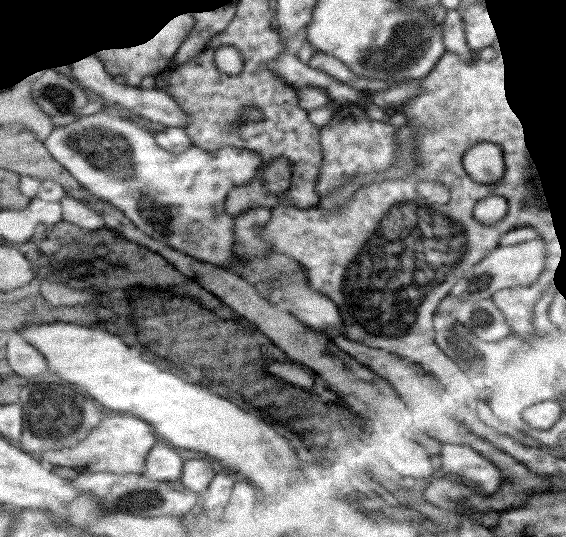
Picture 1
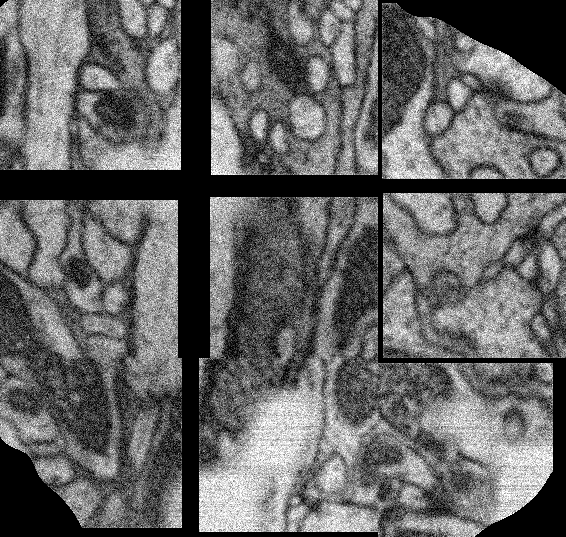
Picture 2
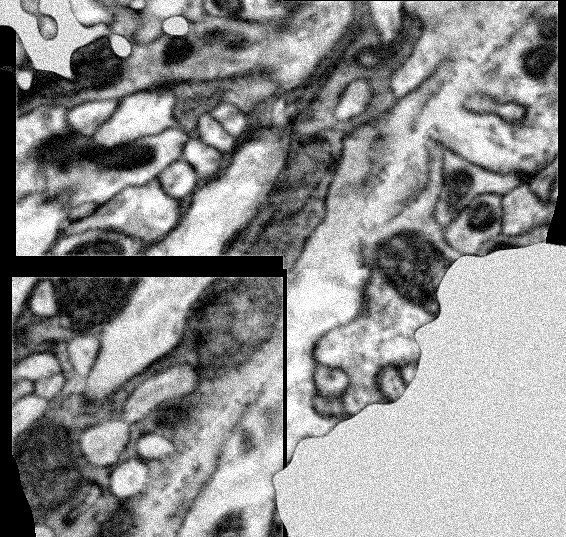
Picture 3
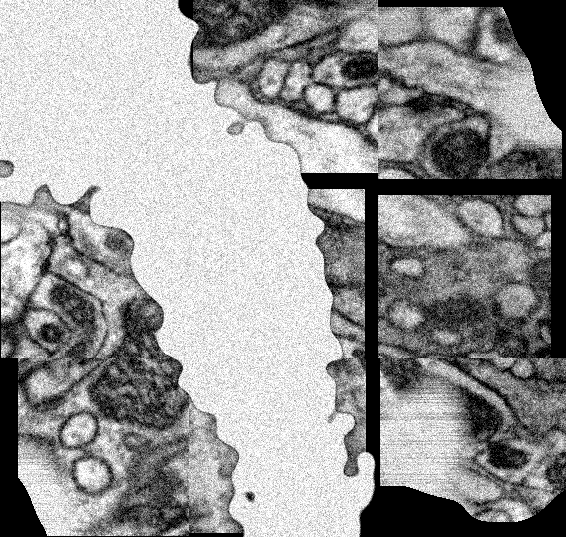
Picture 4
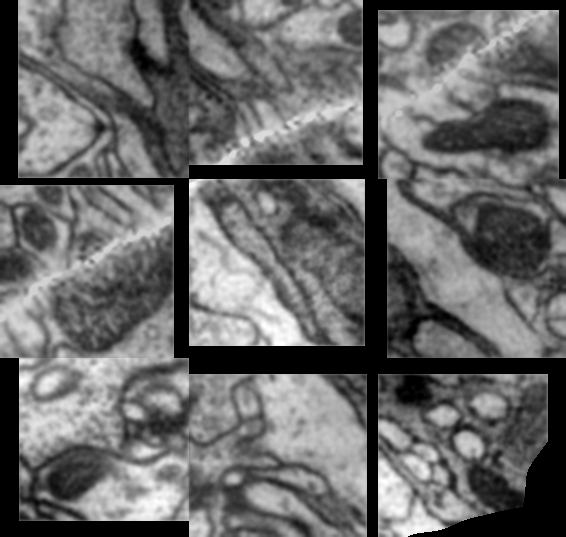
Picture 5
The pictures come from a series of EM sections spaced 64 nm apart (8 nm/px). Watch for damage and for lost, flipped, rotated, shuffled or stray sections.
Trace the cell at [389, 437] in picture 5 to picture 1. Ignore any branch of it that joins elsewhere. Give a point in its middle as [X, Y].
[72, 210]

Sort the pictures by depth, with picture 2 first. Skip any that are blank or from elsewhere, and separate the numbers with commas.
2, 4, 1, 3, 5

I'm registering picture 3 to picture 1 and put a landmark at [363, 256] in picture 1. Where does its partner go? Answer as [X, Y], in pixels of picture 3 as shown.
[413, 296]

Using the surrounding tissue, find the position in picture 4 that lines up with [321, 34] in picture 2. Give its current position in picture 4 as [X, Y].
[480, 352]

